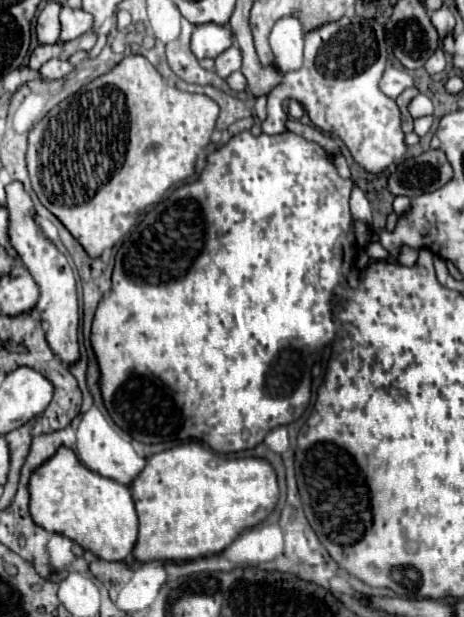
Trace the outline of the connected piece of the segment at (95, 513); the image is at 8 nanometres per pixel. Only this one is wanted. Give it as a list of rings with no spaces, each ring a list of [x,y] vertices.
[[[63,446],[53,458],[37,468],[31,476],[29,492],[31,516],[47,532],[63,534],[107,562],[125,562],[133,552],[137,542],[137,514],[131,490],[91,472],[79,462],[73,450]]]

